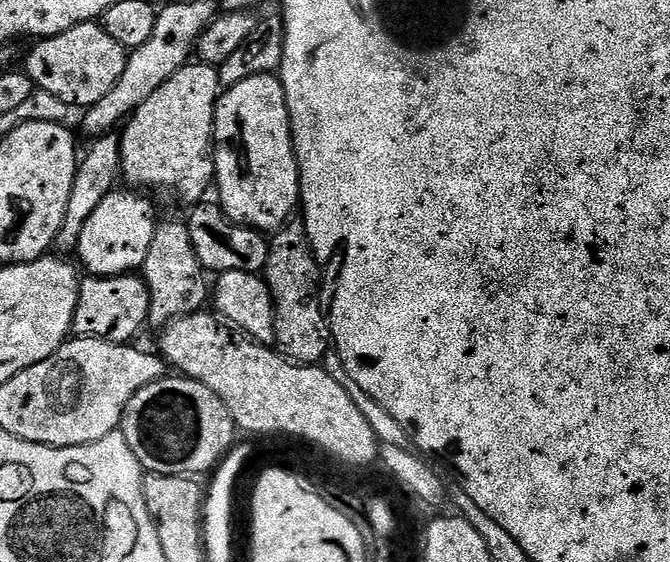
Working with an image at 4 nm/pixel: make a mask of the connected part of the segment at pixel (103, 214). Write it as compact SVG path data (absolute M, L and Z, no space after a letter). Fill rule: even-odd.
M136 190L128 191L132 192L111 192L98 205L98 210L90 214L74 249L75 255L80 255L82 268L84 263L85 273L94 276L127 276L143 269L150 241L154 238L158 215L155 206L144 197L147 195Z

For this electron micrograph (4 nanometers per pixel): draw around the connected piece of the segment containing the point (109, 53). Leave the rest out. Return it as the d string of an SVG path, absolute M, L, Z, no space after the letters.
M100 22L79 24L57 36L37 39L33 44L36 45L29 50L28 57L22 64L22 71L36 83L39 91L54 94L54 98L64 100L76 110L87 110L104 95L110 94L110 90L114 90L115 84L118 83L118 78L122 78L122 70L126 70L129 49L123 48L115 38L110 38L110 34L106 34L103 23Z

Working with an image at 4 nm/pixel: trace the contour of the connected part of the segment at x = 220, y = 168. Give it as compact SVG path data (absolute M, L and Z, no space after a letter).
M275 75L255 76L254 78L246 78L246 82L238 82L238 86L233 88L225 88L220 93L220 99L216 101L216 121L214 122L214 130L212 135L215 140L214 155L216 158L216 178L214 181L215 191L220 191L218 203L224 212L229 216L235 224L244 224L247 228L256 228L262 233L272 234L276 229L283 228L285 224L293 219L292 211L297 211L300 204L300 167L296 161L294 154L294 142L292 141L292 123L290 122L290 114L286 106L286 94L284 93L284 85L280 83Z

